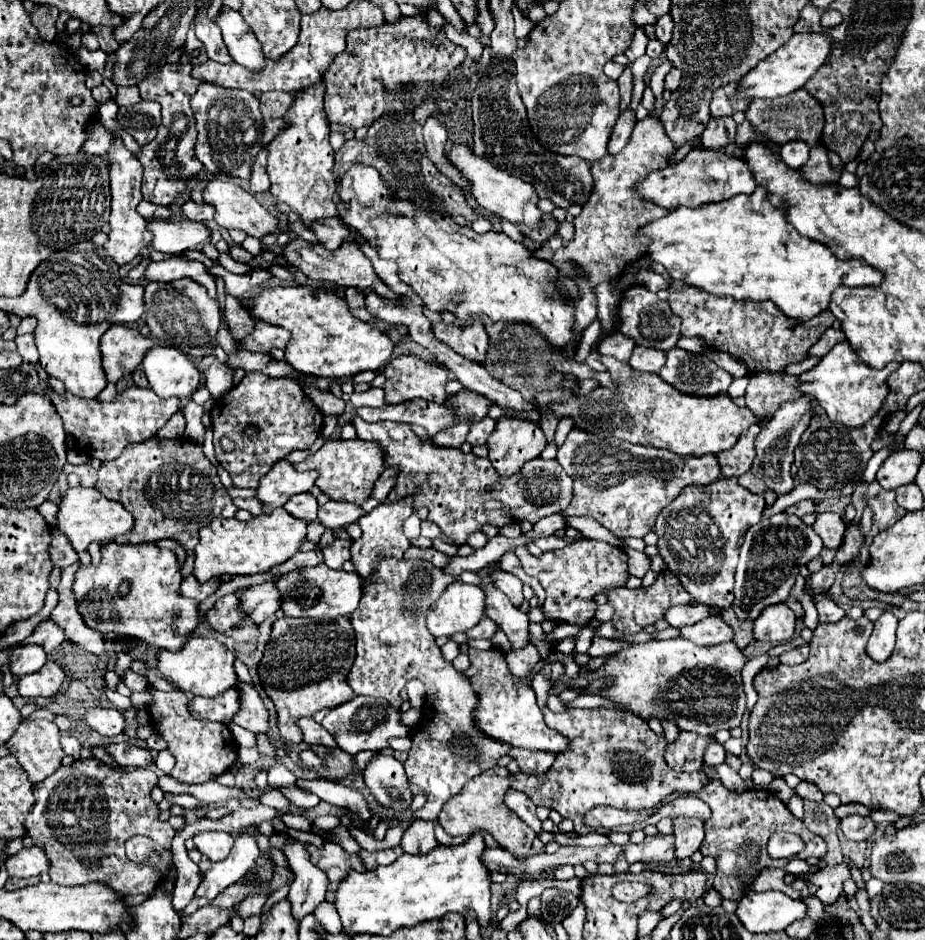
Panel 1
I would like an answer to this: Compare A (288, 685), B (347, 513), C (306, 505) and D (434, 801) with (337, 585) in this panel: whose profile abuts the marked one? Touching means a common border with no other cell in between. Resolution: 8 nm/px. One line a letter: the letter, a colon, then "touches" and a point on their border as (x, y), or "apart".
A: touches (317, 619)
B: apart
C: apart
D: touches (360, 599)

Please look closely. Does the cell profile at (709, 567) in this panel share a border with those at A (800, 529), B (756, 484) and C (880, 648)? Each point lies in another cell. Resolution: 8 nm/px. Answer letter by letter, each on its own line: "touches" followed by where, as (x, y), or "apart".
A: touches (737, 560)
B: touches (752, 491)
C: apart

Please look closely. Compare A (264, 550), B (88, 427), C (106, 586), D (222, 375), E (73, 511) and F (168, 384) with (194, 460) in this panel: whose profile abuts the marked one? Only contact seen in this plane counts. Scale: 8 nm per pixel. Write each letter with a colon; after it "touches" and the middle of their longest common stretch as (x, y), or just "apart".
A: touches (207, 524)
B: touches (127, 446)
C: touches (133, 542)
D: apart
E: touches (124, 508)
F: apart

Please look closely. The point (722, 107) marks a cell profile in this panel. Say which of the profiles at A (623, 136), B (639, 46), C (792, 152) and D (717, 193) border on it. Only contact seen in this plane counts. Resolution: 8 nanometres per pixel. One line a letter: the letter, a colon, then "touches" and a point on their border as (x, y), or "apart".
A: apart
B: apart
C: apart
D: apart

